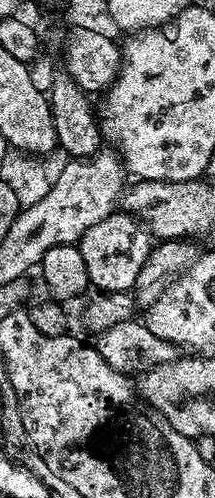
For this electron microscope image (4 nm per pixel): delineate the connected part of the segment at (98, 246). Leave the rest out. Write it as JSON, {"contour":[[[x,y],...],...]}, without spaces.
{"contour":[[[117,210],[102,218],[102,222],[90,226],[86,234],[82,234],[79,250],[86,261],[86,274],[89,285],[93,289],[105,292],[131,292],[134,282],[138,282],[138,274],[150,254],[154,237],[134,216],[123,210]]]}

